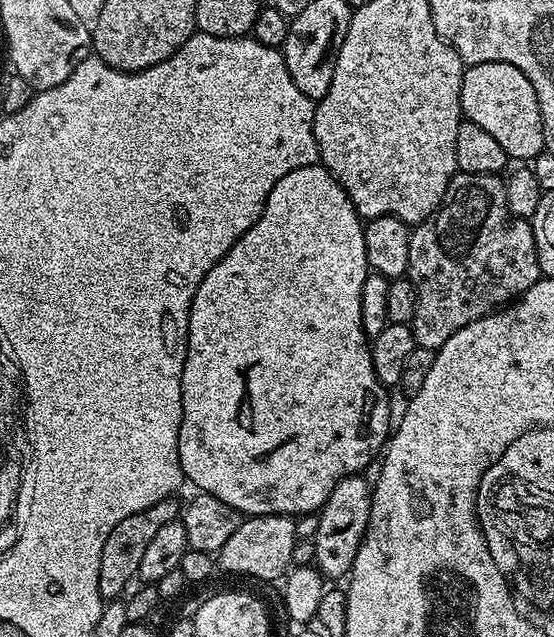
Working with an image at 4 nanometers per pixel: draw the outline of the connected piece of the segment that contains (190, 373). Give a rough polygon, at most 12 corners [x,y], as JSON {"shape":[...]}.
{"shape":[[286,172],[188,313],[178,456],[244,516],[367,471],[364,222]]}

